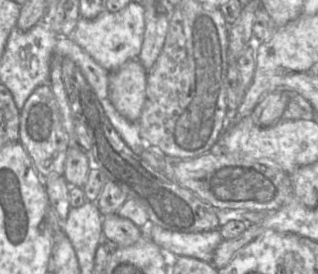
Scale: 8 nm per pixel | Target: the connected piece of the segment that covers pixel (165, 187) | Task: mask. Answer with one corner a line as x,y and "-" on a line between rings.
68,57
62,60
62,80
75,118
81,121
91,139
91,150
85,151
90,168
98,168
124,191
143,205
152,224
176,232
204,232
219,229
217,209
191,190
166,177
136,155
110,123
94,90
78,66

